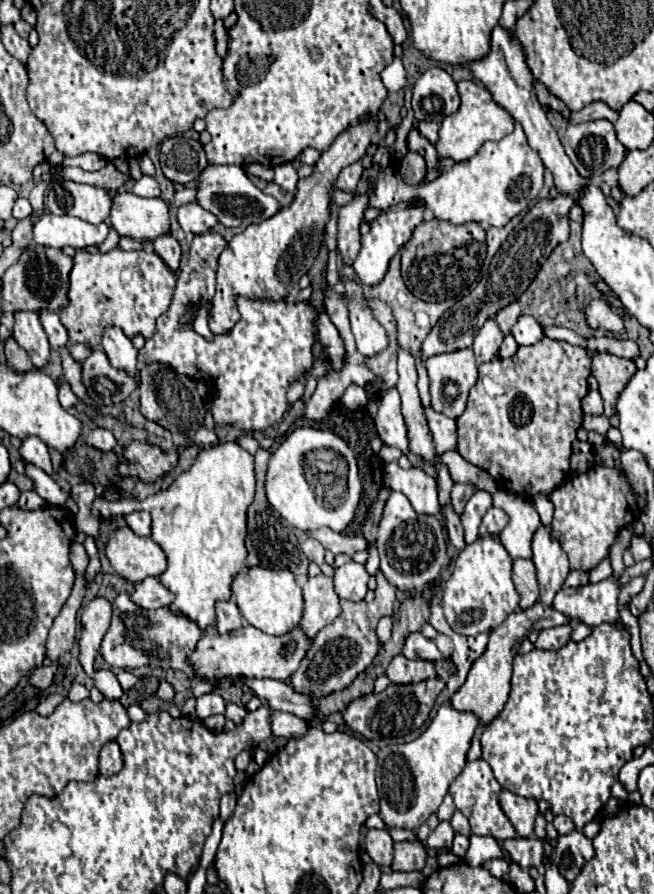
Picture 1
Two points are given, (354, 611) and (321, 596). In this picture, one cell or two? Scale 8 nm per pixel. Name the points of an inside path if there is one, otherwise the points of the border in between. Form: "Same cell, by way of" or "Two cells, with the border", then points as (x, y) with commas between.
Two cells, with the border (310, 643), (325, 626), (331, 625), (339, 617), (339, 614), (341, 614), (340, 599)

